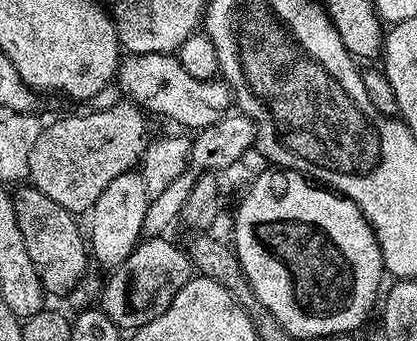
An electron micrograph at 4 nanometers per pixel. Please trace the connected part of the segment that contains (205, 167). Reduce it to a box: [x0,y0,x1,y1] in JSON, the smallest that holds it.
[143,114,256,238]

